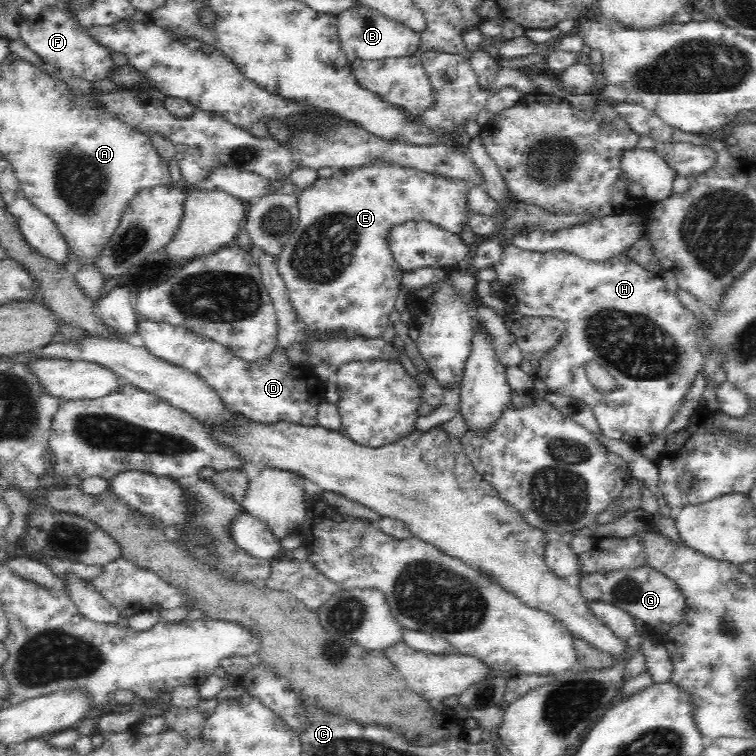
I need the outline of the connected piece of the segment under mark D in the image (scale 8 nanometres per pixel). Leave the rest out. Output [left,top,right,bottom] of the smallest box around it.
[138,318,325,426]

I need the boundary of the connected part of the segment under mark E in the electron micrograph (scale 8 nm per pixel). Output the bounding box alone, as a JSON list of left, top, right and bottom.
[277,163,470,342]

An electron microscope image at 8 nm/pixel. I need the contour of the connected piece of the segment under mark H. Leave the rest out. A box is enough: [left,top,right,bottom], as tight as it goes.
[494,244,706,451]

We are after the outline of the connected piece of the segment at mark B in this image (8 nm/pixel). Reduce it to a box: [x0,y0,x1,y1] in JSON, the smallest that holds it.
[337,4,423,63]

